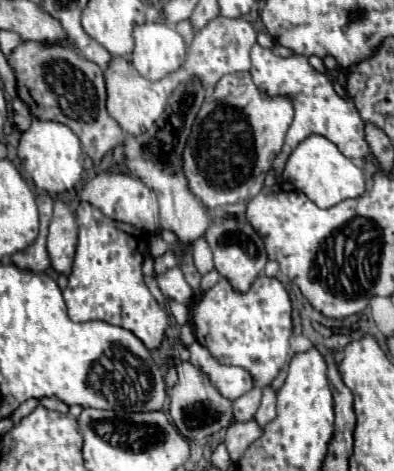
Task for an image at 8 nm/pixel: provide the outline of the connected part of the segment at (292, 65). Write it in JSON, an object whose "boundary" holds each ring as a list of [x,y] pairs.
{"boundary":[[[255,45],[251,49],[251,71],[249,73],[255,81],[255,85],[259,85],[259,89],[263,89],[263,93],[287,93],[295,105],[295,117],[293,117],[293,123],[287,131],[283,151],[279,153],[279,157],[273,163],[277,173],[283,171],[283,165],[285,165],[289,153],[305,137],[309,137],[313,133],[323,135],[329,141],[333,141],[339,147],[339,151],[349,159],[369,155],[369,147],[367,147],[367,141],[363,137],[363,119],[359,117],[353,101],[339,97],[333,89],[331,79],[325,73],[315,71],[309,65],[307,57],[297,55],[297,53],[293,53],[289,57],[277,57],[271,49]]]}

